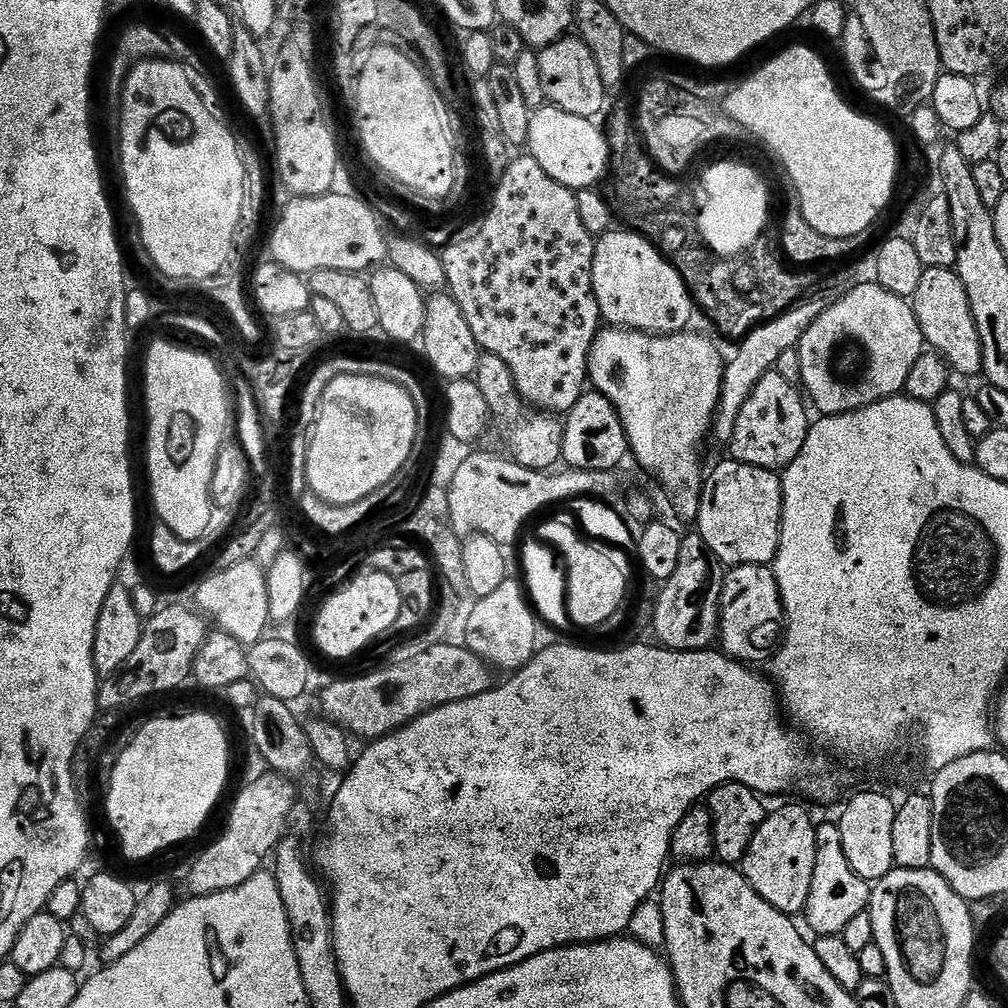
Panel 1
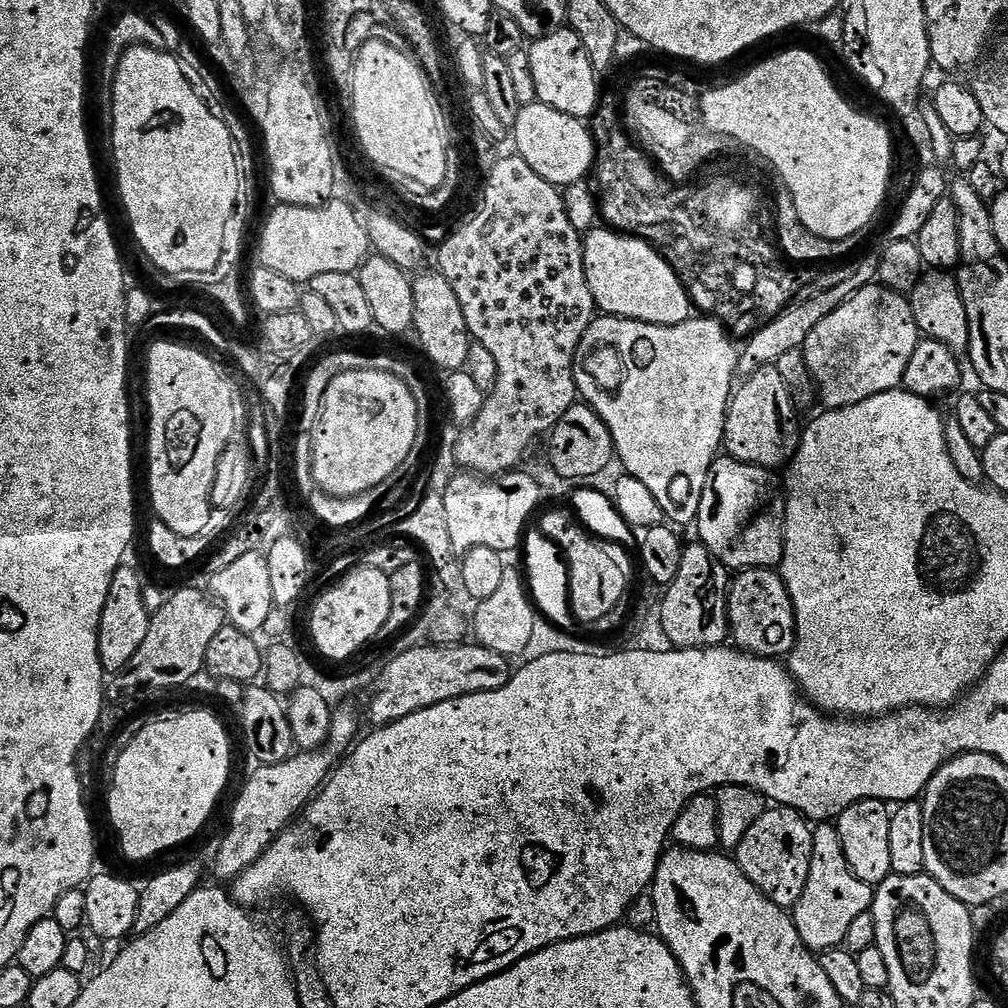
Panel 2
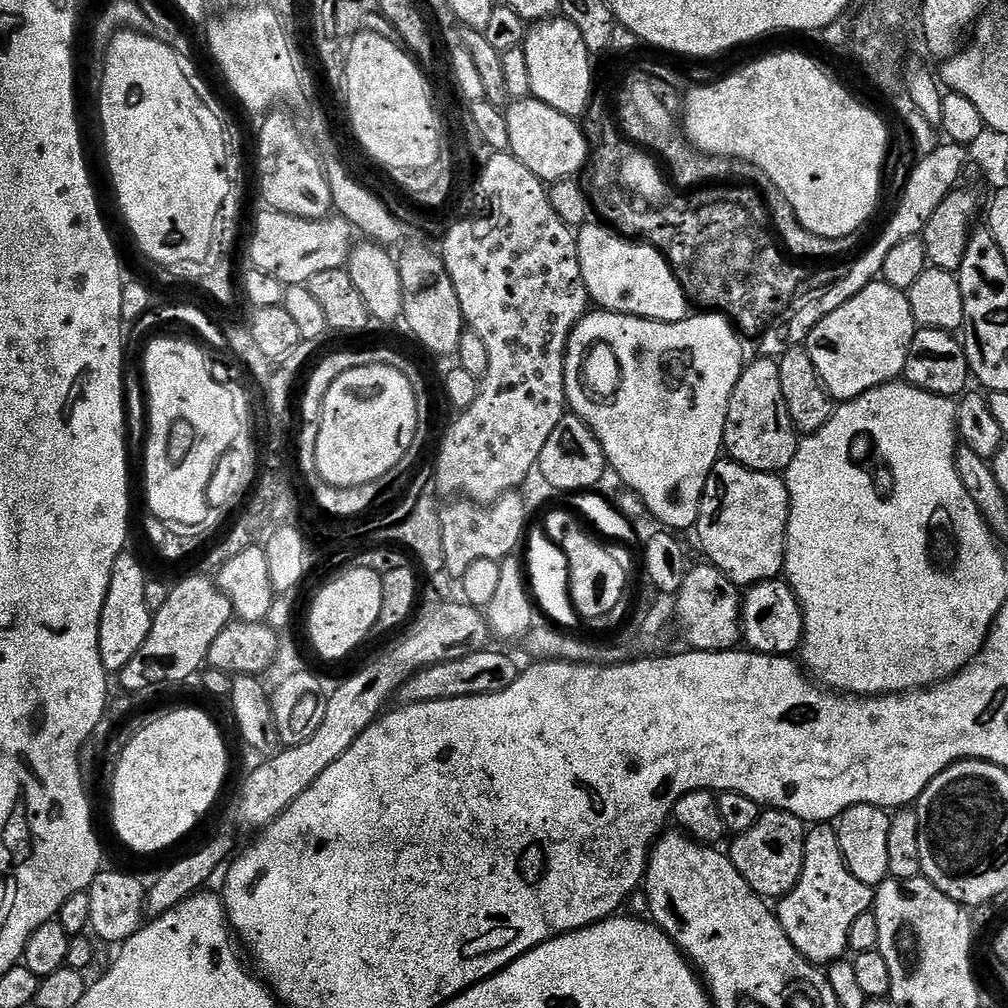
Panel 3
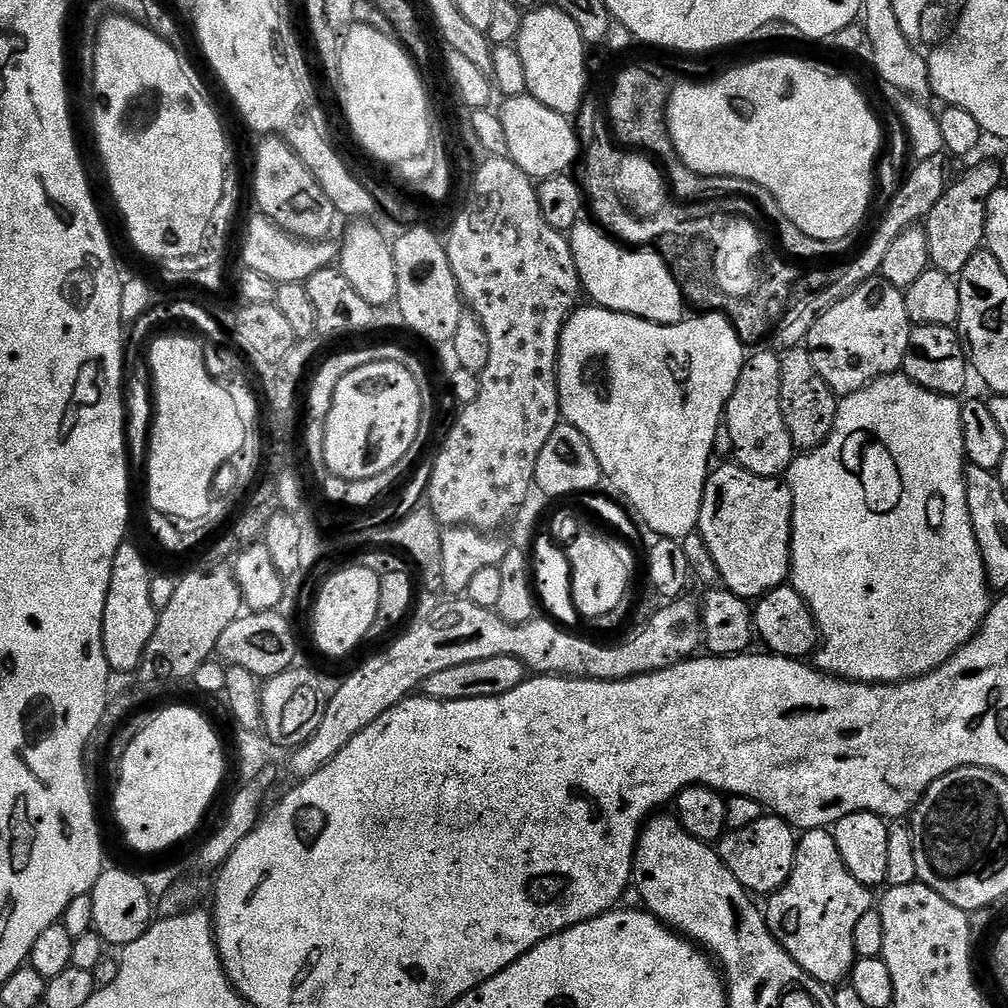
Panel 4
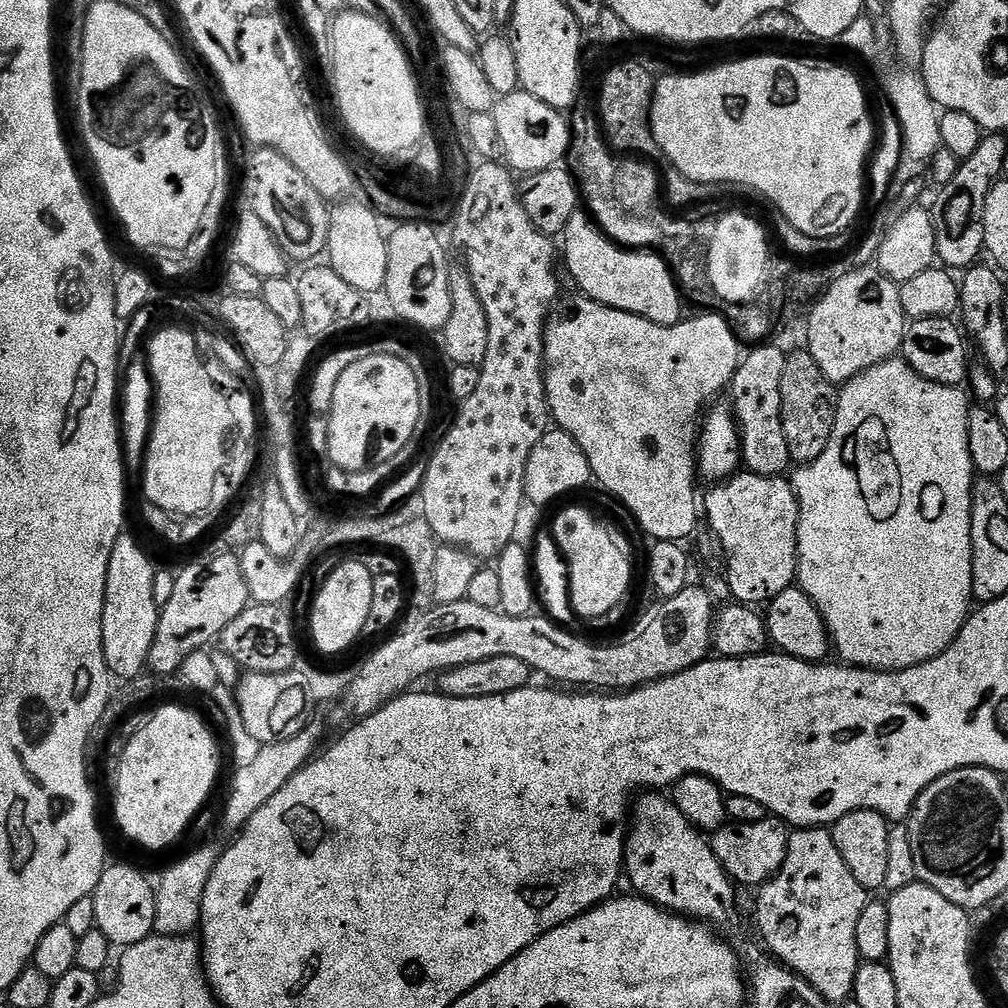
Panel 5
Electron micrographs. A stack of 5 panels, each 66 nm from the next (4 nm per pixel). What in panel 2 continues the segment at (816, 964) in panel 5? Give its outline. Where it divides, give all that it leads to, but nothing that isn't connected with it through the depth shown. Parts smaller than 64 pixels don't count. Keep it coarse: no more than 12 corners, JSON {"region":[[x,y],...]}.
{"region":[[839,827],[812,829],[810,878],[790,912],[816,954],[841,947],[871,909]]}

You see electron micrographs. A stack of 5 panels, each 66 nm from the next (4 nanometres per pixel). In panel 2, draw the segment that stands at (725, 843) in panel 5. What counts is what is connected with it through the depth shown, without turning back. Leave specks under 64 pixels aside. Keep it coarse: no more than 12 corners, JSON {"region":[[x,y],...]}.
{"region":[[772,806],[734,850],[760,893],[795,908],[810,878],[812,829]]}

